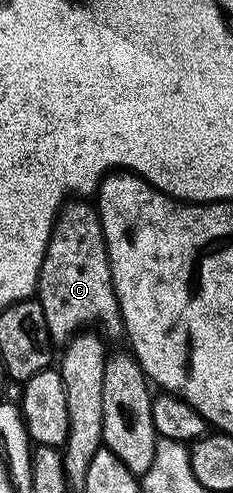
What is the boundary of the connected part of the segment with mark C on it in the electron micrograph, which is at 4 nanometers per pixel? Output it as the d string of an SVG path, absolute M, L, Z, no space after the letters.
M73 199L60 208L54 223L54 233L48 240L36 276L35 295L43 312L49 341L53 345L67 345L81 328L92 326L98 320L110 337L123 337L124 320L113 290L112 268L108 264L107 244L99 213L83 199Z

